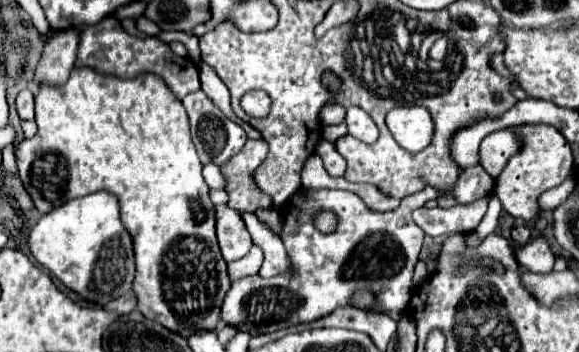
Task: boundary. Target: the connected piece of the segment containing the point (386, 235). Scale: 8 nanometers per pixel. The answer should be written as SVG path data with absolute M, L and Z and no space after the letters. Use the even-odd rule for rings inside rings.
M482 166L460 168L456 186L452 186L448 192L426 186L424 190L404 198L398 210L386 214L368 210L356 194L346 190L306 188L304 198L304 188L300 188L280 208L280 240L290 260L288 272L276 274L272 278L254 274L234 280L222 306L222 322L234 326L238 332L262 336L286 330L290 326L316 322L336 308L348 308L352 306L352 296L362 290L370 290L370 294L374 296L370 312L386 314L394 322L400 322L408 312L414 290L412 274L424 240L424 232L412 222L412 210L424 206L430 200L438 200L444 194L456 196L458 204L470 204L478 198L488 196L492 192L492 186L494 178L488 176ZM320 212L334 212L334 232L324 234L316 228L314 220Z

